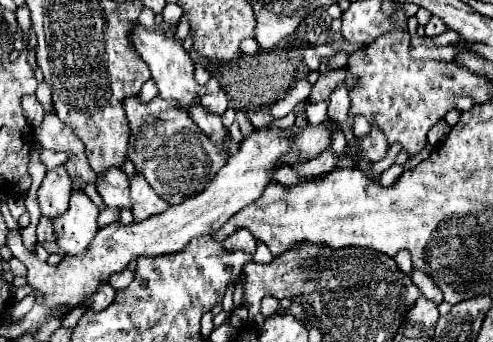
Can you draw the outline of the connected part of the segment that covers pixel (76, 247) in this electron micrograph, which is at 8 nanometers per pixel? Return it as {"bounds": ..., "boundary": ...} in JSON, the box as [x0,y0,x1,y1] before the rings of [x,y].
{"bounds":[53,190,99,254],"boundary":[[[81,190],[71,192],[69,210],[65,214],[53,218],[53,230],[55,230],[55,236],[57,236],[57,244],[59,244],[59,248],[65,250],[65,254],[85,252],[87,244],[97,234],[97,214],[99,214],[99,208],[89,200],[89,196],[85,192],[81,192]]]}

